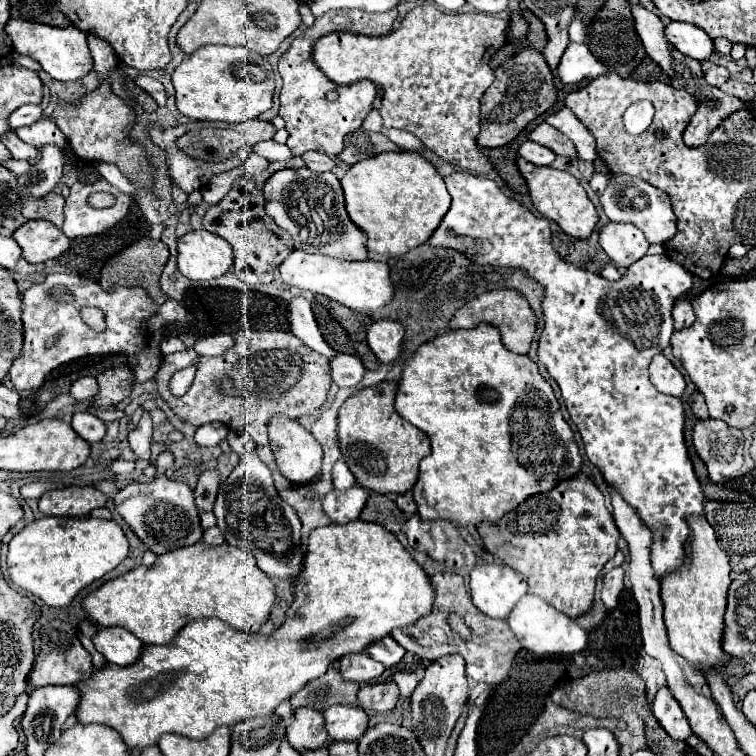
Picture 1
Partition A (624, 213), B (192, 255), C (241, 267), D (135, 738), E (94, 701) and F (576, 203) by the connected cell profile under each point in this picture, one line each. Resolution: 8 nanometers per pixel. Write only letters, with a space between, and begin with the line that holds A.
A
B
C
D E
F

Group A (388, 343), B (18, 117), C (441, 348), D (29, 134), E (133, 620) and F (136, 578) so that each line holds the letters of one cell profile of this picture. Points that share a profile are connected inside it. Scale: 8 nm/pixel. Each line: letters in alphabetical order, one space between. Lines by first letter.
A
B
C
D
E F

